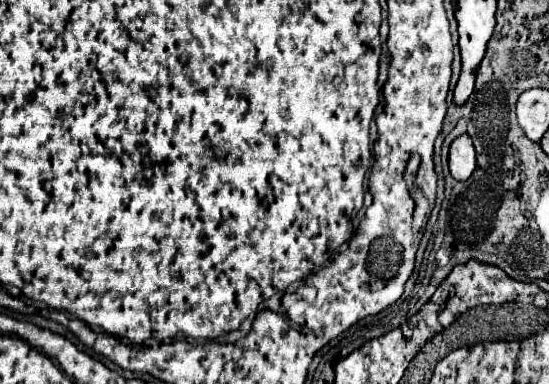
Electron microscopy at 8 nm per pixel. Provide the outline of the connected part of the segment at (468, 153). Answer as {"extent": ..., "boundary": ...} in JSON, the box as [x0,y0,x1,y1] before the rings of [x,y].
{"extent":[450,135,476,181],"boundary":[[[460,135],[450,145],[450,173],[456,181],[466,181],[472,171],[476,169],[476,151],[472,145],[472,139],[468,135]]]}

